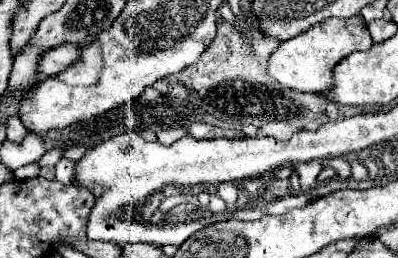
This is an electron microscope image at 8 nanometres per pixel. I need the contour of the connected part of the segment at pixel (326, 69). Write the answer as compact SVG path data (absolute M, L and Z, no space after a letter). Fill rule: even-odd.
M361 16L353 18L329 18L313 28L305 30L303 34L283 42L269 60L269 76L273 76L277 82L281 82L283 88L299 90L299 92L313 92L321 94L331 88L333 84L333 68L347 58L351 52L357 50L369 50L373 46L373 40L369 36L367 26L363 26Z

